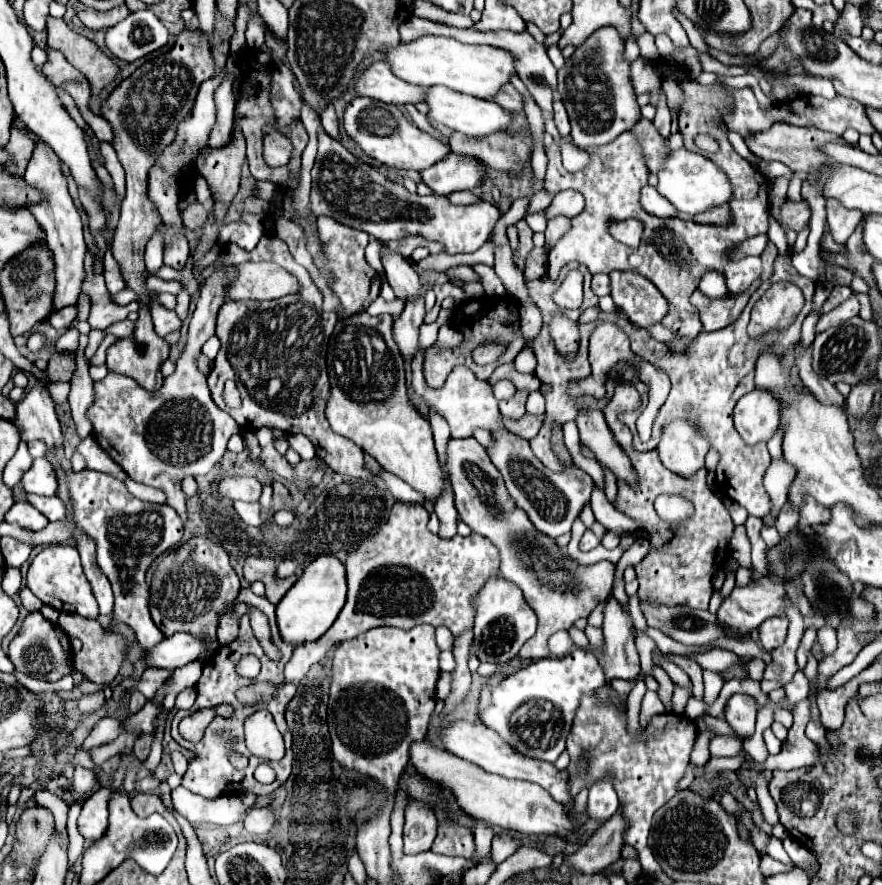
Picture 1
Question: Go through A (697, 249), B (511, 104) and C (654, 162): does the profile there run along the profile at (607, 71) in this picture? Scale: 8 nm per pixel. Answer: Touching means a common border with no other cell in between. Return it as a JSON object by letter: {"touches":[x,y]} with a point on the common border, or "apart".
{"A":{"touches":[607,143]},"B":"apart","C":{"touches":[634,123]}}

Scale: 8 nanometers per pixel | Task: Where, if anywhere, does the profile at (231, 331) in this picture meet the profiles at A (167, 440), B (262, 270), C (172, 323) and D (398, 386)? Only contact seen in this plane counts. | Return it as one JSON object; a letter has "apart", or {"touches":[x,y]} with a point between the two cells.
{"A":{"touches":[219,407]},"B":{"touches":[276,297]},"C":"apart","D":{"touches":[329,396]}}

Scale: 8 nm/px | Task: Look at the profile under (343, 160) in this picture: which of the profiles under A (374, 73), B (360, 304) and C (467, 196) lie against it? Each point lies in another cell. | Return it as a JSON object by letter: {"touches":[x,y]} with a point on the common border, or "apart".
{"A":"apart","B":{"touches":[344,225]},"C":{"touches":[461,203]}}

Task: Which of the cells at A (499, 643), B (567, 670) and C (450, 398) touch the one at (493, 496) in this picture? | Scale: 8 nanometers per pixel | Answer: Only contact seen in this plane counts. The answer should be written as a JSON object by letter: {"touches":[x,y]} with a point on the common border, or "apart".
{"A":{"touches":[527,605]},"B":{"touches":[541,658]},"C":{"touches":[461,438]}}

